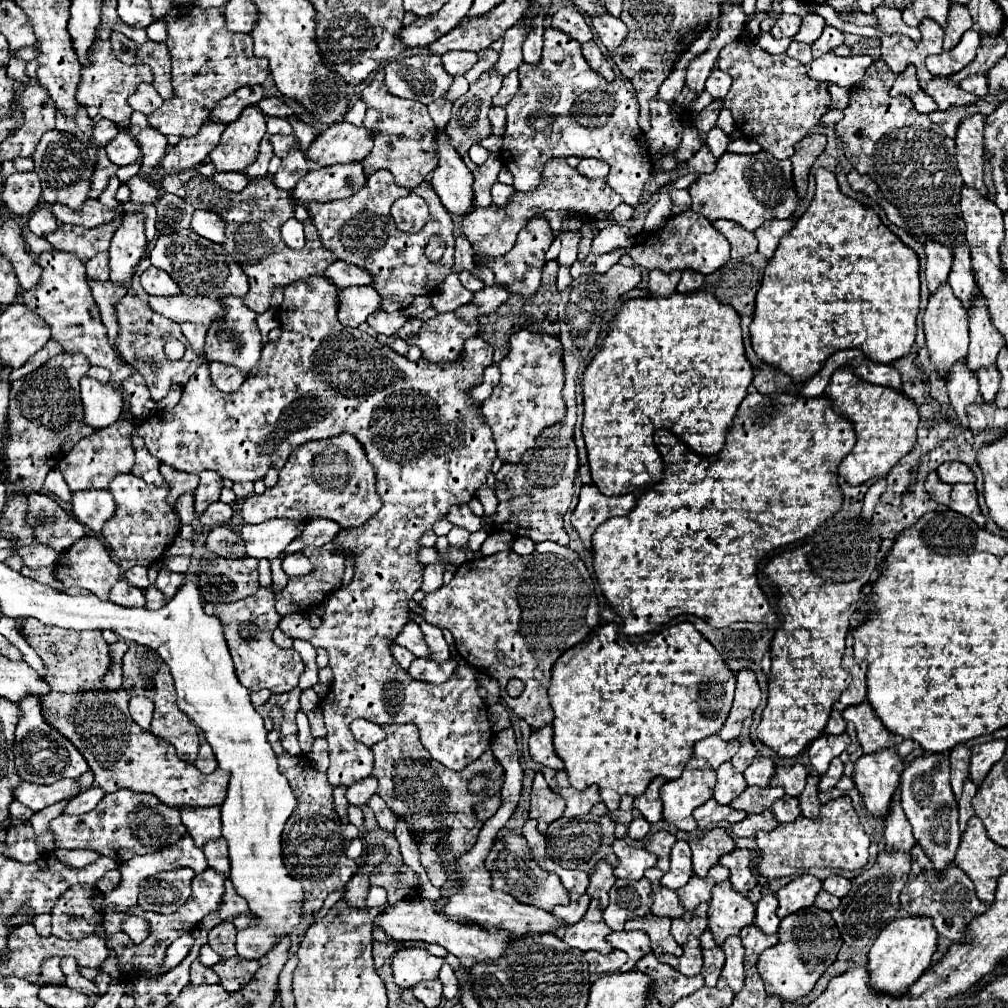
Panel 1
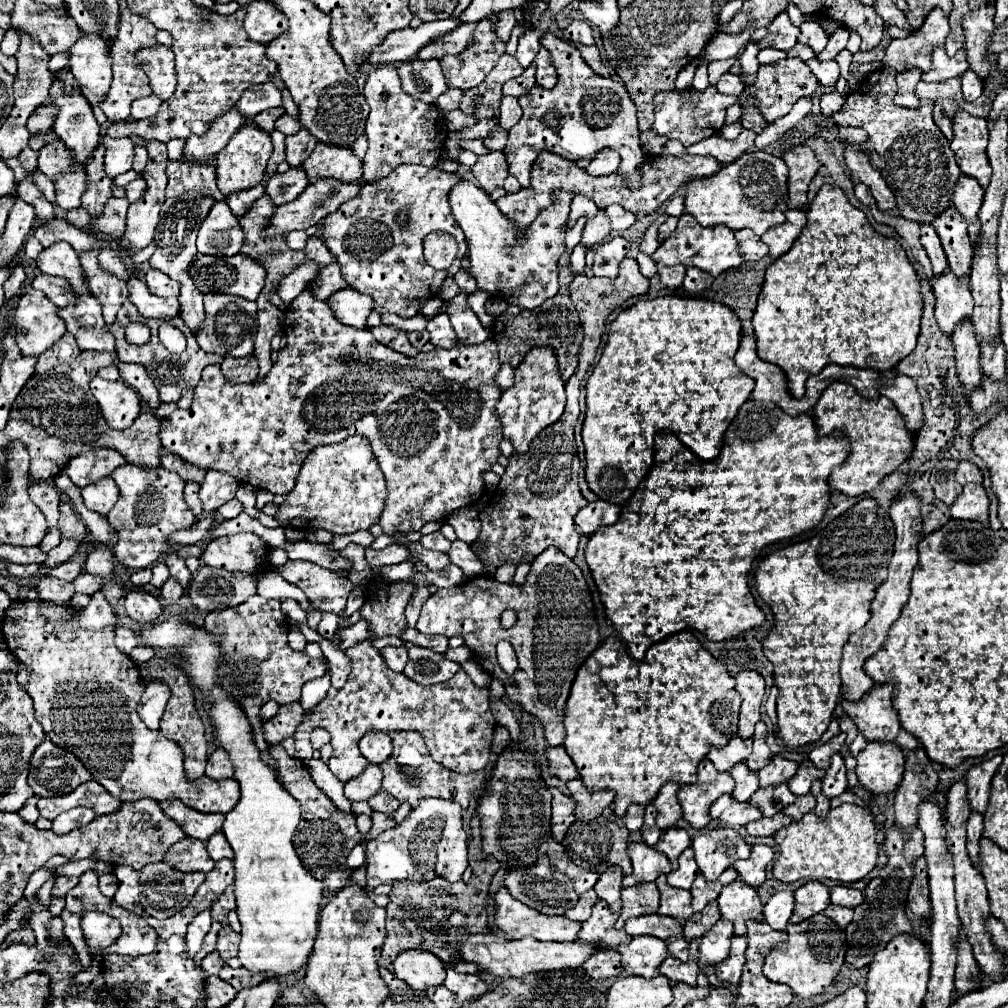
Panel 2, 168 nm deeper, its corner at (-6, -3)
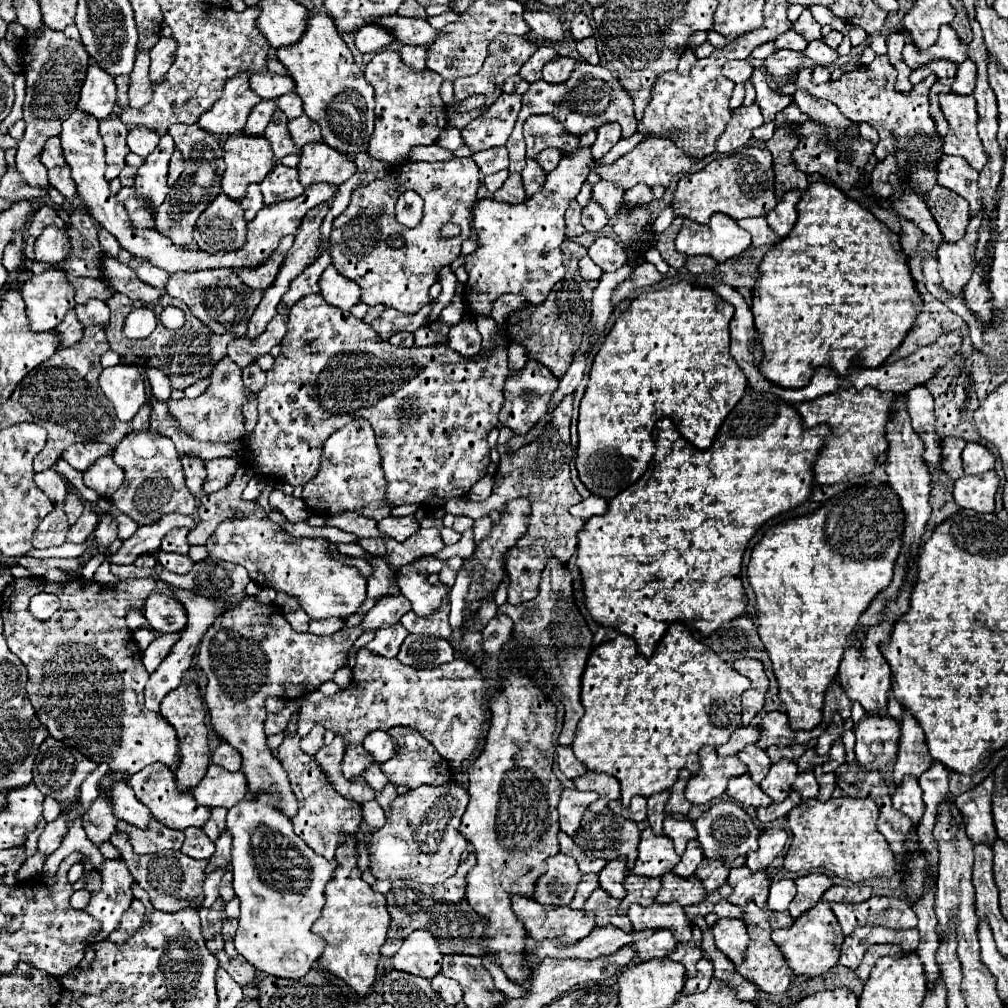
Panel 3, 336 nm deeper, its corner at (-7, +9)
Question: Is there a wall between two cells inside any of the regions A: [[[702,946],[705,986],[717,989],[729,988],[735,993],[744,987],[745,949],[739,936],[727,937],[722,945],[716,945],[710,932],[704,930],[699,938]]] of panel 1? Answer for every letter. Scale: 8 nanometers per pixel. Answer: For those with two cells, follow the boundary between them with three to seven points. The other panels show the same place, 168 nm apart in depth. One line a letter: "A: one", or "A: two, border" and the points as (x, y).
A: two, border (719, 946), (723, 953), (724, 961), (715, 985)

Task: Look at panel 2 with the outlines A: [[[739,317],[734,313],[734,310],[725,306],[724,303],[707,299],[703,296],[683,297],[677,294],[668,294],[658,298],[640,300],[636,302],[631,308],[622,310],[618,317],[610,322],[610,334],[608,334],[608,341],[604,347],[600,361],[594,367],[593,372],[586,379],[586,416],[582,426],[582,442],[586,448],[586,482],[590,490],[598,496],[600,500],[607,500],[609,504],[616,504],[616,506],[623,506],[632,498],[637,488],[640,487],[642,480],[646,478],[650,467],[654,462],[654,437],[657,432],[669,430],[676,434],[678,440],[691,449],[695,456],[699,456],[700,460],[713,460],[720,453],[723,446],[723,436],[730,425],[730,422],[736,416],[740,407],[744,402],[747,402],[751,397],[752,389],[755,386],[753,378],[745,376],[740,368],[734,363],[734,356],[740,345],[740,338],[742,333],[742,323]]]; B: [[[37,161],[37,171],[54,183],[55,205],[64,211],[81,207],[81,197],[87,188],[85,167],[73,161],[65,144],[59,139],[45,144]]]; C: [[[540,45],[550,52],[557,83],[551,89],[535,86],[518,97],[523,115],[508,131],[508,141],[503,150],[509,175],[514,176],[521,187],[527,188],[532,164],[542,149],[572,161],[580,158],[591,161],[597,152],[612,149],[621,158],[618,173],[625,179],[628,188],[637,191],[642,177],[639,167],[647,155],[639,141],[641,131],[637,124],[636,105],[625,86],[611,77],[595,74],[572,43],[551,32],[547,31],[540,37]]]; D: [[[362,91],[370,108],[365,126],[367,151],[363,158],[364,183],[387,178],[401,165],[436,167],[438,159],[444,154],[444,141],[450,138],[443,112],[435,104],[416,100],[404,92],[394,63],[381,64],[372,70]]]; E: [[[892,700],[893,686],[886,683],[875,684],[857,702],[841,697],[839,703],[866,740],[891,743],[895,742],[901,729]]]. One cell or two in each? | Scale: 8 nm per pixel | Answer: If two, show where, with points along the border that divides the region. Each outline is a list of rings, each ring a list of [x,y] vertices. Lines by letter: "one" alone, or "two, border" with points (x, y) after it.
A: one
B: one
C: one
D: one
E: one

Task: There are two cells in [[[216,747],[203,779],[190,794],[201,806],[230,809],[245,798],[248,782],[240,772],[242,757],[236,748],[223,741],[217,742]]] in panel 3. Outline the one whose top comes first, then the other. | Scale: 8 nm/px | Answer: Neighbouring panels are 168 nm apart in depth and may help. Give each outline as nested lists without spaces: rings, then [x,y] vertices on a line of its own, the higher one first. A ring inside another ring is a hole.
[[[223,741],[217,742],[216,747],[216,750],[211,752],[210,763],[222,766],[228,772],[240,771],[242,757],[236,748]]]
[[[209,763],[203,779],[190,790],[193,799],[208,808],[230,809],[245,798],[248,782],[240,772],[228,772],[222,766]]]

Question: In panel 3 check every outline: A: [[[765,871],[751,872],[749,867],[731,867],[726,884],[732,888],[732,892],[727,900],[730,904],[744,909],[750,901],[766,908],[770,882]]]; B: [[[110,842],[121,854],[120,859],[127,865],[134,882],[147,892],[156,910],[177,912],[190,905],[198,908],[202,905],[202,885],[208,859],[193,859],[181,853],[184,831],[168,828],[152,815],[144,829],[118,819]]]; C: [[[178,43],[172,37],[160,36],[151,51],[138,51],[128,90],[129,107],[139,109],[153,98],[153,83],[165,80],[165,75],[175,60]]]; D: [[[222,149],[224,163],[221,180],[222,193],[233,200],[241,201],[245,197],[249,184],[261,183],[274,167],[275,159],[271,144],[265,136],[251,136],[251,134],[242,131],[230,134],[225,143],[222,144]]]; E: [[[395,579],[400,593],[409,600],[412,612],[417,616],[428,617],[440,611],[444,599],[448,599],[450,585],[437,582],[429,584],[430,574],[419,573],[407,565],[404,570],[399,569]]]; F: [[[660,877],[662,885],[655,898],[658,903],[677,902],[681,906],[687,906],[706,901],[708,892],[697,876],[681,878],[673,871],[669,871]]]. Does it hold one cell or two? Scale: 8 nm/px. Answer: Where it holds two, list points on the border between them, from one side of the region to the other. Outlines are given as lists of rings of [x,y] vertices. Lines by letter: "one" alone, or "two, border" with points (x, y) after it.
A: one
B: two, border (114, 831), (122, 832), (129, 846), (138, 854), (168, 848), (179, 850)
C: two, border (150, 51), (147, 75), (152, 83)
D: one
E: one
F: one

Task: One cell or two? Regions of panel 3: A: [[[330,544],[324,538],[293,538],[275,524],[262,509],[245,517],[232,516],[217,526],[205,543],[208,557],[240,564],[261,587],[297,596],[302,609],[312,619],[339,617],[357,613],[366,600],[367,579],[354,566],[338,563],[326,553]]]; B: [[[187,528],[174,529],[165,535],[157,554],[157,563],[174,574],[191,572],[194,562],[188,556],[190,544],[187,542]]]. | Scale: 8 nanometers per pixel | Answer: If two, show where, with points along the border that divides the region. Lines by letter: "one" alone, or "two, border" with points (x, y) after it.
A: one
B: two, border (160, 551), (174, 553), (187, 555)

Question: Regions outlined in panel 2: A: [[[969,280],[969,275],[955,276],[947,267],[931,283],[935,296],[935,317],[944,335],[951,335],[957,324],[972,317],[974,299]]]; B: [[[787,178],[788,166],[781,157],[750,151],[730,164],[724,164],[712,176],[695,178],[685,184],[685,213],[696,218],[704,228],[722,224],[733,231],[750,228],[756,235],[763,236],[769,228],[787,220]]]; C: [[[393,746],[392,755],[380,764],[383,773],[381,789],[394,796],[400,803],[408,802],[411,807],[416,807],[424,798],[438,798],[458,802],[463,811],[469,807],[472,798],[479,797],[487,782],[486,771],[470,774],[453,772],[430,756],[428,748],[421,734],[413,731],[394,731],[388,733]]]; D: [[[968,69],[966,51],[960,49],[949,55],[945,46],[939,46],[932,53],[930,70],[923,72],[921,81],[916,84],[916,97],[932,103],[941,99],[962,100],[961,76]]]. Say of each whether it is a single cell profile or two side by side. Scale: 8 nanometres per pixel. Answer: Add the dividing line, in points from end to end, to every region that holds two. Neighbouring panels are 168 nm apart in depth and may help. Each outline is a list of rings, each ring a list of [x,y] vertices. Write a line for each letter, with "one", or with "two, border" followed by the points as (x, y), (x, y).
A: one
B: one
C: one
D: two, border (960, 77), (938, 81), (921, 81)

